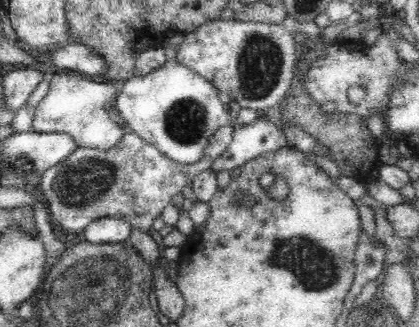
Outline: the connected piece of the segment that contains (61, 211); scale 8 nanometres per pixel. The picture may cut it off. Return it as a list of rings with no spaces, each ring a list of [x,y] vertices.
[[[233,101],[227,104],[231,122],[209,138],[203,157],[197,163],[177,163],[132,132],[123,134],[120,141],[108,150],[78,147],[63,161],[42,173],[38,179],[38,193],[47,211],[51,211],[55,224],[67,232],[84,231],[89,223],[101,217],[117,217],[132,228],[152,232],[155,219],[162,215],[171,199],[181,193],[183,187],[191,186],[195,175],[210,169],[217,155],[223,155],[229,143],[237,139],[238,129],[232,123],[241,108]]]

